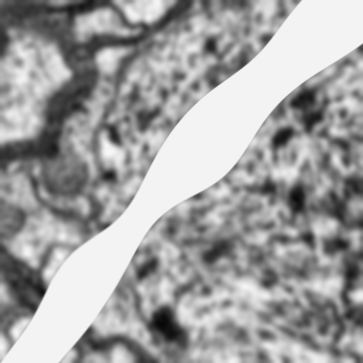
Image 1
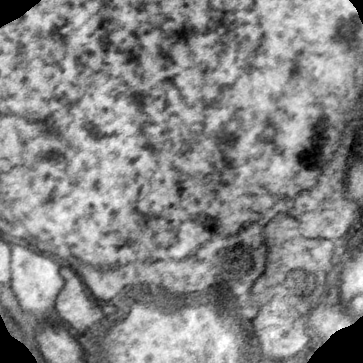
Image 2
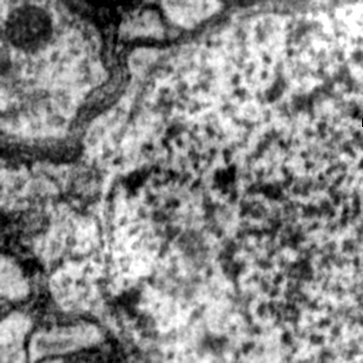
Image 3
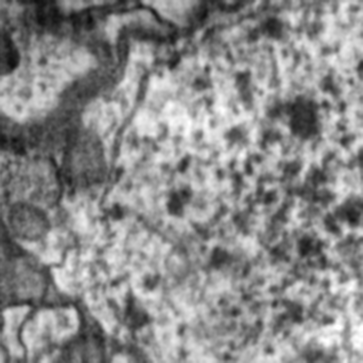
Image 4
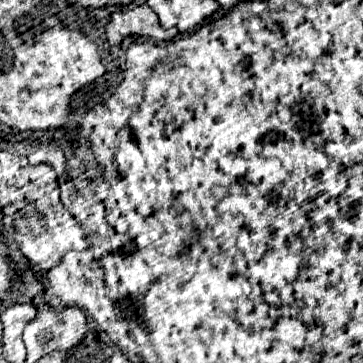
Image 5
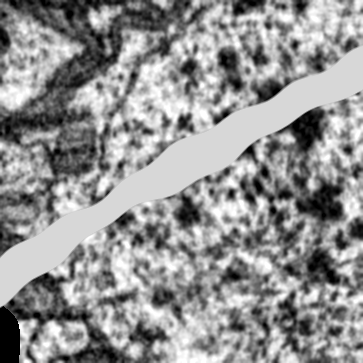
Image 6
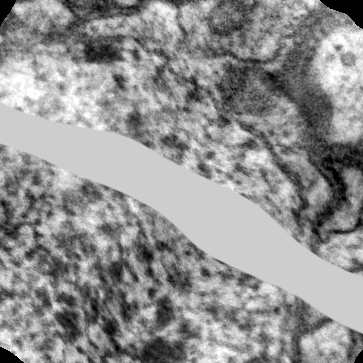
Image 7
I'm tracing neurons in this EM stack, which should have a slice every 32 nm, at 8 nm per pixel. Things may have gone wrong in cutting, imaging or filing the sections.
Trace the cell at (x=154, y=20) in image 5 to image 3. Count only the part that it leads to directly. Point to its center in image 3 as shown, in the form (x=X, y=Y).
(x=141, y=23)

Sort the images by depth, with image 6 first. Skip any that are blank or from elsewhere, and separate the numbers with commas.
6, 4, 7, 5, 1, 2, 3

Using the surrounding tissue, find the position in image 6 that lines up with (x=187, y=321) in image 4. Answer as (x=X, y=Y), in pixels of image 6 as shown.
(x=197, y=337)

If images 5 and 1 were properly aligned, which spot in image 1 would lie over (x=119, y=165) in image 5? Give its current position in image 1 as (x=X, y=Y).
(x=101, y=163)

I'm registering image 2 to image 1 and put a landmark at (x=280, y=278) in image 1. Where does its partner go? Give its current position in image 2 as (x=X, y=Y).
(x=219, y=82)

